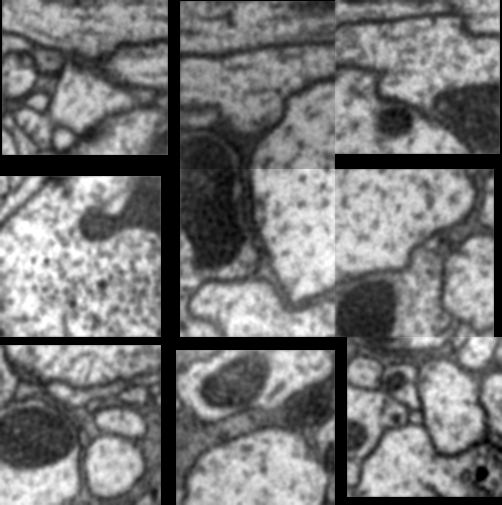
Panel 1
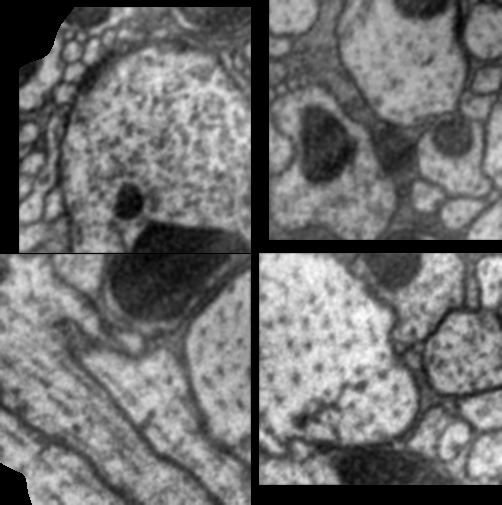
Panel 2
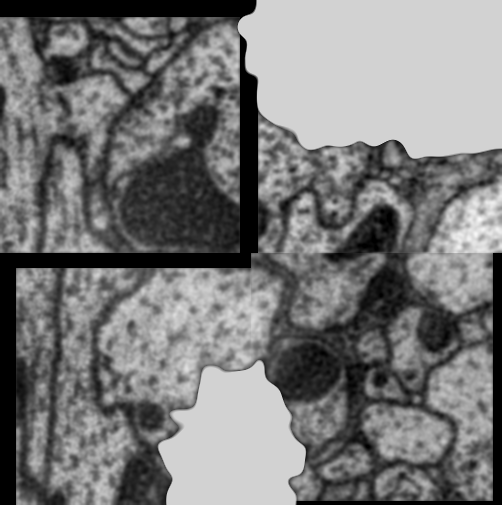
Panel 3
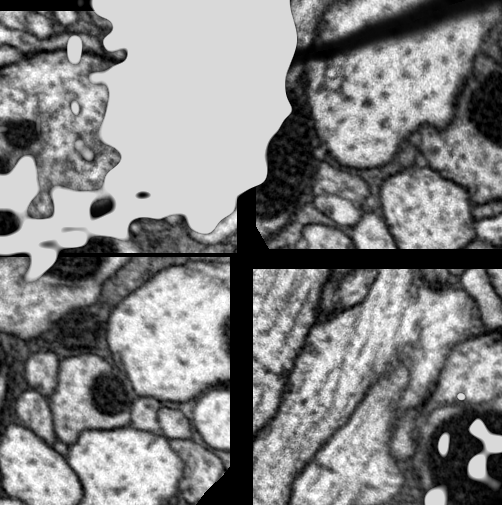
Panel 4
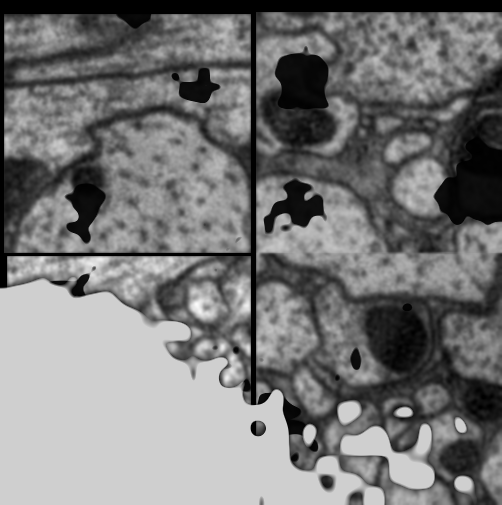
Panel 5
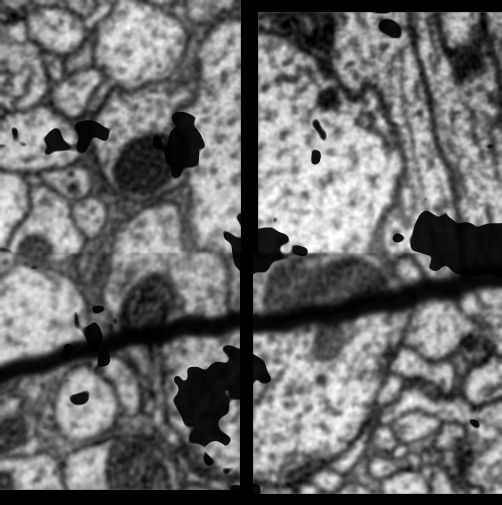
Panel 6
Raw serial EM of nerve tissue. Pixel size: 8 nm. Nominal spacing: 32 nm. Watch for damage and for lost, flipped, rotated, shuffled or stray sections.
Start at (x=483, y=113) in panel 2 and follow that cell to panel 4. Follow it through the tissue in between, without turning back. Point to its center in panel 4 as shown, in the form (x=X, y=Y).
(x=145, y=409)

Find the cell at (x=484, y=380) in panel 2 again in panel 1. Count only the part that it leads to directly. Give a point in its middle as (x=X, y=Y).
(x=483, y=284)

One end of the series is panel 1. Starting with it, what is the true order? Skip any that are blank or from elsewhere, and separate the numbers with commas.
1, 5, 3, 6, 4, 2

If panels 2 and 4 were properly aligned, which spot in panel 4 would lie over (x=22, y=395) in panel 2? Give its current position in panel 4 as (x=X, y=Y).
(x=326, y=346)

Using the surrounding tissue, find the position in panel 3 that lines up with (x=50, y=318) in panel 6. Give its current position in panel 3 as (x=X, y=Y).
(x=443, y=257)

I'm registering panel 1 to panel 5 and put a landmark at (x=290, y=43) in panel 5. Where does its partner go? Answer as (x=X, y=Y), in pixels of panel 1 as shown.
(x=235, y=291)

